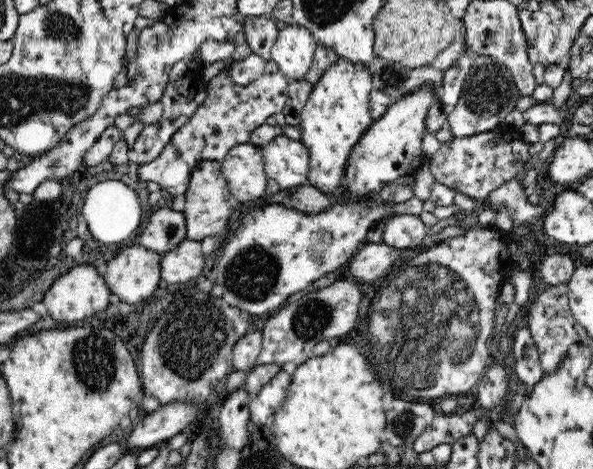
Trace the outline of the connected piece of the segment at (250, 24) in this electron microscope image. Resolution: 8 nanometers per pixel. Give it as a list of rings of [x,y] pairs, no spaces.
[[[244,16],[242,27],[247,45],[252,53],[260,55],[264,60],[269,60],[271,47],[278,36],[275,19],[267,16]]]

